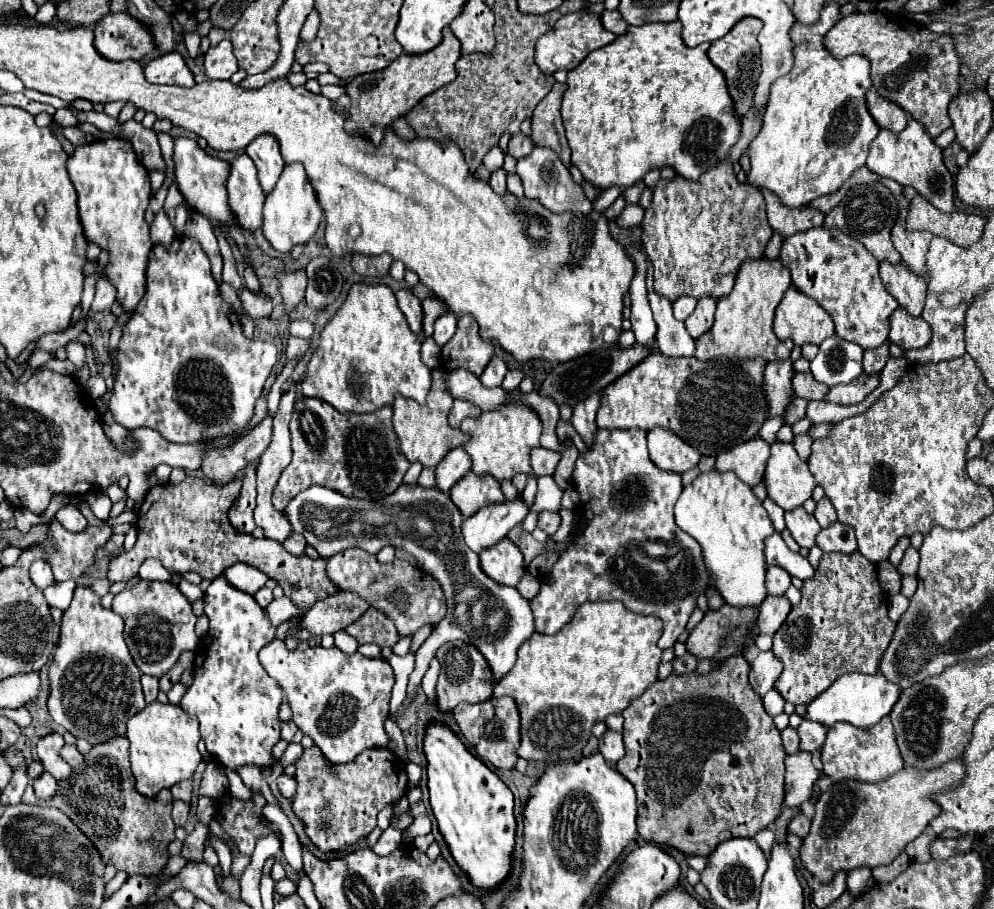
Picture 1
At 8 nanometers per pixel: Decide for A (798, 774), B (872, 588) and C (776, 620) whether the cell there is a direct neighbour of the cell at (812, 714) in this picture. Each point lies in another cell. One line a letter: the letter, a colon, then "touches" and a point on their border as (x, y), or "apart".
A: apart
B: touches (839, 677)
C: apart

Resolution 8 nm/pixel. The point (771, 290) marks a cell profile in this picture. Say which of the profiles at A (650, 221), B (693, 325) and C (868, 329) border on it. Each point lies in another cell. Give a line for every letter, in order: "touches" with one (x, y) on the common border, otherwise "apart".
A: touches (736, 275)
B: touches (712, 324)
C: touches (785, 268)

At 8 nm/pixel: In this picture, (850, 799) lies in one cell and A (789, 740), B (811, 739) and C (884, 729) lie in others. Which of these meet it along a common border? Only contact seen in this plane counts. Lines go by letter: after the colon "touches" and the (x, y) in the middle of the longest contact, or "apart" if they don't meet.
A: apart
B: apart
C: touches (867, 781)

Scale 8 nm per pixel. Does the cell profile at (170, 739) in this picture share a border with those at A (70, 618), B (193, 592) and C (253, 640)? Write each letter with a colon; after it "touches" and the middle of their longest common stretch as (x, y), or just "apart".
A: touches (131, 717)
B: apart
C: touches (193, 716)

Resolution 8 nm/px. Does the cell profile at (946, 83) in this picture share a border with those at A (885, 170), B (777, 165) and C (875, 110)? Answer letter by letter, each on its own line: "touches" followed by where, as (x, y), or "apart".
A: touches (922, 125)
B: touches (848, 54)
C: touches (890, 101)

